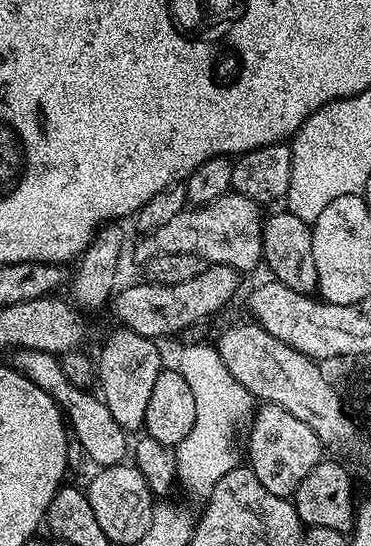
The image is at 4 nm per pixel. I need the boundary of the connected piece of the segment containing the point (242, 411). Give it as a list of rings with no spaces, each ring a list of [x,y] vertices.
[[[216,343],[183,345],[175,371],[187,378],[187,386],[191,386],[191,395],[195,398],[195,426],[191,426],[187,438],[175,446],[176,479],[191,495],[208,498],[219,478],[238,467],[237,448],[233,445],[237,423],[254,411],[255,401],[246,388],[231,378],[231,370],[227,370],[223,358],[219,358]]]

